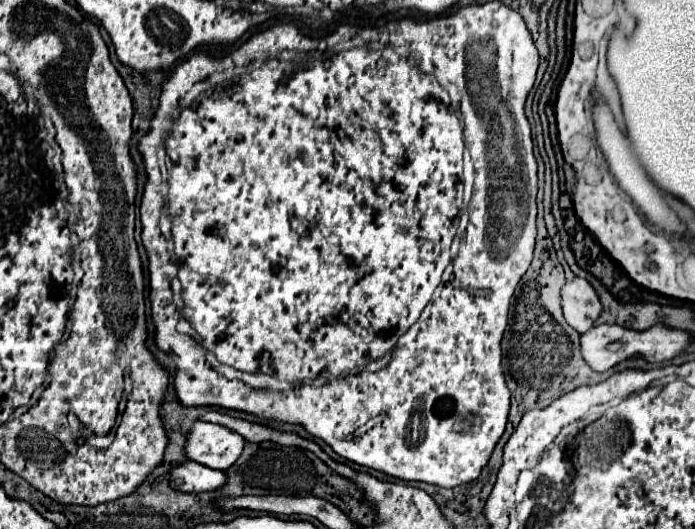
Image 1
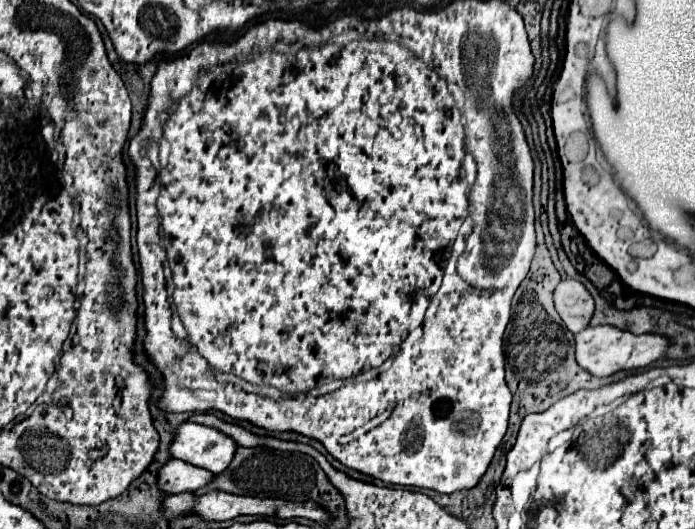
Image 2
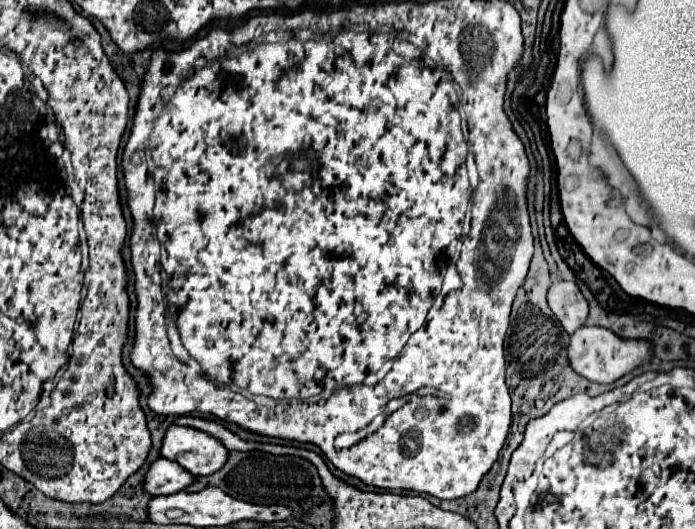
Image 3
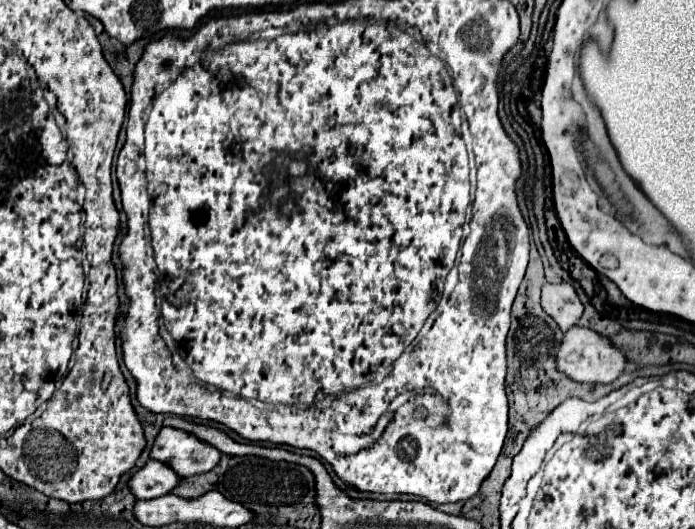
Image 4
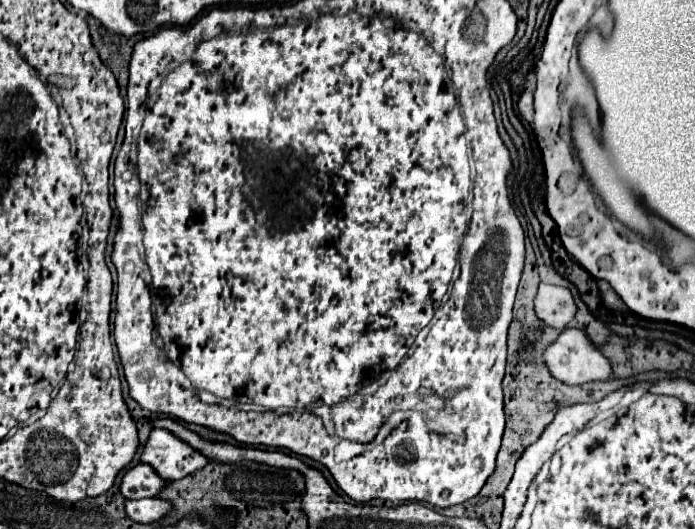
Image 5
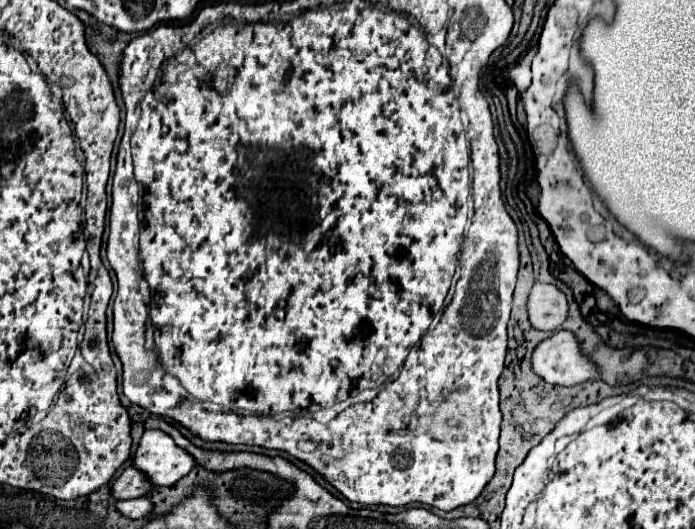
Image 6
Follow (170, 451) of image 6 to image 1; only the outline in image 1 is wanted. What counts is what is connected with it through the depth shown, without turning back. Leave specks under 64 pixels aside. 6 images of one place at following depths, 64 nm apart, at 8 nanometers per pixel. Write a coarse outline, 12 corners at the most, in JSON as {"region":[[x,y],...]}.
{"region":[[196,422],[186,454],[228,470],[246,440],[226,426]]}

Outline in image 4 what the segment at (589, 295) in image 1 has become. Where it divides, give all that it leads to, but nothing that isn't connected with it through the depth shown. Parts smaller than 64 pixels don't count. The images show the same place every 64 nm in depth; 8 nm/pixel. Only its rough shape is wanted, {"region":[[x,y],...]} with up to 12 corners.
{"region":[[544,284],[542,306],[562,332],[584,306],[572,284]]}

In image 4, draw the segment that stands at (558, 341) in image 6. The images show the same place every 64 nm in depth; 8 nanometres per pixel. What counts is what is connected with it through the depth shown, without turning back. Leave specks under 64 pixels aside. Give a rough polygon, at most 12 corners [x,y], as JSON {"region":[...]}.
{"region":[[576,326],[556,352],[576,382],[612,384],[628,358],[608,336]]}

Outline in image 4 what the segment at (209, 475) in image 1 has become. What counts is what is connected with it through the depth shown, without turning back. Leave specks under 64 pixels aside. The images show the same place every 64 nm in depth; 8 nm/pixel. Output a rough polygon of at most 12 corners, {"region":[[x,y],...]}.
{"region":[[148,460],[130,486],[140,500],[170,494],[182,478]]}

